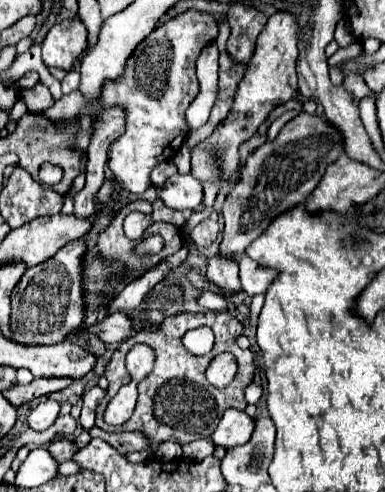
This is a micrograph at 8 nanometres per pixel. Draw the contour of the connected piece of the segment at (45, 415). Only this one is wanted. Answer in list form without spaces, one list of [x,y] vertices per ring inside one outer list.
[[[53,399],[39,403],[33,409],[33,413],[29,415],[29,427],[35,431],[43,431],[43,429],[51,427],[55,423],[55,419],[59,417],[59,409],[61,409],[61,403],[53,401]]]

